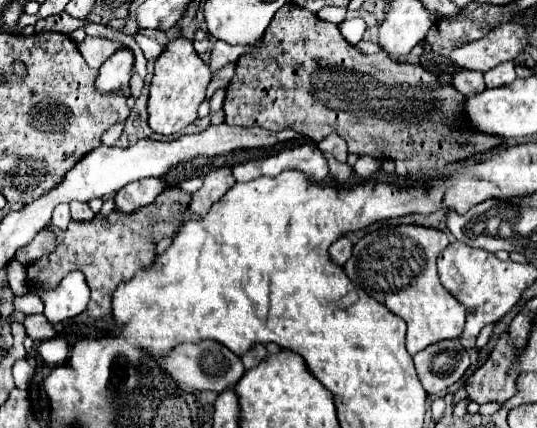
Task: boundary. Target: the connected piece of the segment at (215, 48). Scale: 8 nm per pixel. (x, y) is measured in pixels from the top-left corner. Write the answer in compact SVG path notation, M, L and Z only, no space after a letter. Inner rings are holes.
M217 40L217 42L213 42L213 46L211 46L211 72L217 72L219 68L223 68L225 64L229 64L229 62L235 62L241 54L247 54L247 52L253 52L253 50L257 50L261 46L261 40L257 40L255 44L251 44L251 46L231 46L231 44L227 44L227 42L221 42L221 40Z

